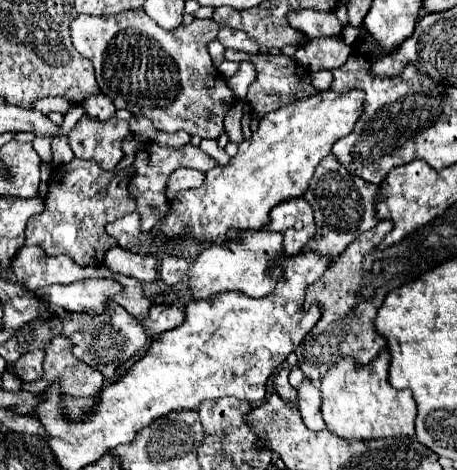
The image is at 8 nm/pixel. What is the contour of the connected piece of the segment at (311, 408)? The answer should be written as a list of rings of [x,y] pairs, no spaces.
[[[303,379],[303,383],[297,387],[299,391],[299,403],[297,403],[297,409],[301,411],[301,417],[303,417],[303,423],[307,425],[307,429],[311,431],[323,431],[325,429],[325,423],[321,419],[321,393],[319,389]]]

